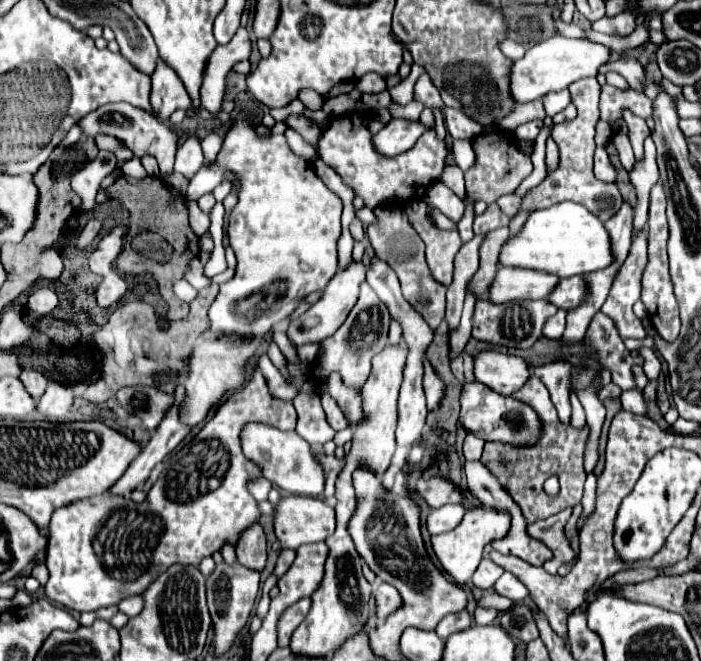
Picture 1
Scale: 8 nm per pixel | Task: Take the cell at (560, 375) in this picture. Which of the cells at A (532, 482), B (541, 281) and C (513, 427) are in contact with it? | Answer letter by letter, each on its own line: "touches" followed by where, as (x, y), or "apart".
A: touches (550, 398)
B: apart
C: apart

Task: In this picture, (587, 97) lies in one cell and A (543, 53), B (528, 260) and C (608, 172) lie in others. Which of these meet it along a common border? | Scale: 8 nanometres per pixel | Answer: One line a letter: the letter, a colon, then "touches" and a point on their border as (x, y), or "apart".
A: touches (580, 78)
B: touches (574, 202)
C: touches (593, 170)

